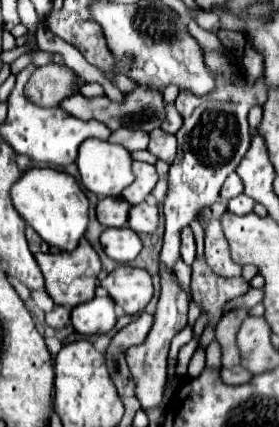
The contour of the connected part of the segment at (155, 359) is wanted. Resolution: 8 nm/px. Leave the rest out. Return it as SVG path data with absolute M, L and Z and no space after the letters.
M160 267L160 275L162 275L162 293L160 293L156 315L154 315L154 325L142 345L130 347L126 351L126 361L136 381L136 397L140 399L142 409L160 407L160 403L164 401L164 385L168 377L166 375L168 349L170 349L174 335L186 327L186 317L188 317L188 295L178 287L174 277L168 275L168 271L164 271L164 267Z

